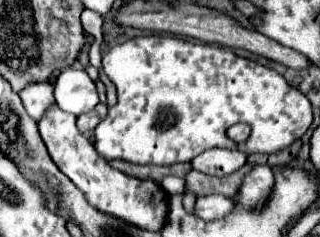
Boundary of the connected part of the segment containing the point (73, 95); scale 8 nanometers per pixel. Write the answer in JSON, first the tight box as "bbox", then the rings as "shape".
{"bbox":[55,68,99,116],"shape":[[[67,68],[55,82],[55,100],[63,112],[81,116],[99,104],[99,94],[95,82],[85,70]]]}

